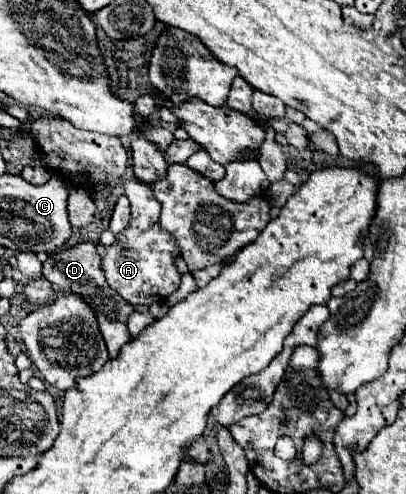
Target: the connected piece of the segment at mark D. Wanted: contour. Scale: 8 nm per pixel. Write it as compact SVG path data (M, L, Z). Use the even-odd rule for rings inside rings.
M85 240L85 242L79 242L71 248L65 248L65 250L59 250L55 254L49 254L49 258L43 262L43 276L59 286L63 292L73 292L77 296L81 296L89 306L91 310L95 312L95 318L99 322L99 328L101 328L101 334L105 338L105 344L107 344L107 350L109 350L109 356L115 358L121 350L123 344L127 344L131 340L129 332L127 332L127 318L129 314L133 312L133 306L123 300L109 284L107 284L107 278L103 276L103 268L99 264L99 252L97 252L97 242L93 240Z

